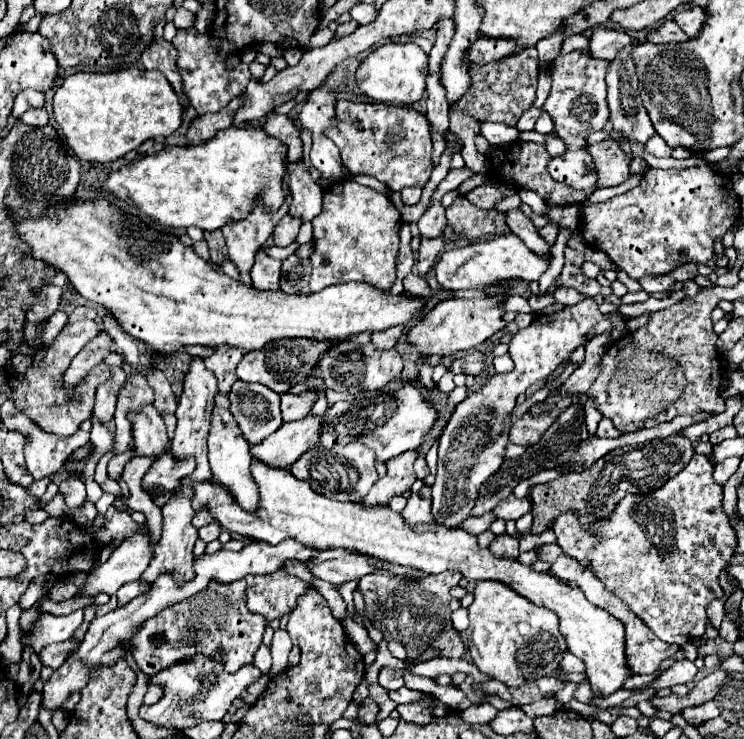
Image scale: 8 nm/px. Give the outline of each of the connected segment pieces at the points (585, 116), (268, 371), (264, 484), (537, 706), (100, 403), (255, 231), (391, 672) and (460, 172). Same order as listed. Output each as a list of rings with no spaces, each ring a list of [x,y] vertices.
[[[572,51],[568,55],[558,55],[552,61],[550,69],[552,89],[544,103],[544,111],[552,117],[554,133],[558,135],[558,139],[566,143],[566,153],[560,157],[552,157],[548,169],[556,181],[580,189],[588,197],[596,191],[596,169],[592,165],[592,157],[586,151],[588,147],[586,139],[592,131],[604,129],[604,123],[610,117],[610,109],[606,103],[606,81],[604,81],[606,71],[608,71],[608,61],[594,59],[588,55],[588,51]]]
[[[280,339],[280,341],[272,341],[268,343],[264,349],[260,351],[250,351],[244,355],[244,359],[240,361],[236,373],[238,379],[248,381],[248,383],[262,383],[266,387],[270,387],[276,393],[290,393],[290,389],[302,381],[306,381],[312,373],[312,369],[316,367],[320,355],[334,345],[334,341],[312,341],[312,339]]]
[[[252,459],[252,477],[258,485],[260,505],[256,513],[248,513],[240,509],[232,493],[224,489],[224,485],[216,481],[204,481],[194,485],[192,507],[198,513],[200,509],[208,509],[214,521],[218,521],[224,529],[232,533],[240,533],[250,539],[260,539],[270,545],[278,545],[284,539],[296,539],[302,545],[316,549],[334,549],[344,547],[350,551],[358,551],[364,555],[372,555],[376,559],[408,565],[422,569],[430,575],[442,573],[446,569],[456,569],[468,581],[500,581],[526,597],[536,605],[544,605],[546,609],[554,609],[560,617],[560,633],[566,639],[568,651],[580,657],[586,665],[586,677],[590,681],[592,693],[598,697],[606,697],[622,687],[622,683],[630,677],[624,657],[624,625],[608,611],[592,605],[578,587],[570,587],[558,581],[554,575],[536,573],[532,565],[522,565],[516,559],[494,557],[490,549],[480,549],[476,537],[466,533],[462,527],[446,529],[438,523],[420,523],[408,525],[400,513],[394,513],[388,505],[366,507],[362,503],[352,501],[334,501],[312,491],[308,481],[298,481],[286,469],[272,469],[270,465],[260,465],[260,461]]]
[[[555,697],[543,698],[530,704],[520,705],[520,707],[531,719],[534,719],[554,713],[557,709],[557,701]]]
[[[110,367],[110,381],[108,381],[108,383],[102,383],[102,385],[96,389],[94,417],[100,419],[102,423],[112,421],[114,409],[116,409],[118,391],[122,389],[124,381],[126,381],[126,373],[122,371],[122,367]]]
[[[290,195],[286,199],[286,203],[276,211],[264,211],[262,205],[256,205],[256,209],[246,219],[236,221],[236,223],[228,223],[222,229],[224,239],[226,239],[226,247],[228,247],[228,257],[236,265],[236,269],[240,271],[238,279],[244,285],[250,285],[250,271],[248,269],[254,263],[256,251],[272,235],[276,223],[288,213],[288,203],[290,203]]]
[[[382,667],[382,669],[380,669],[380,675],[378,675],[378,683],[380,683],[384,689],[388,689],[388,691],[400,689],[400,687],[404,685],[402,673],[404,673],[404,671],[396,671],[396,669],[390,669],[390,667]]]
[[[464,167],[464,169],[450,169],[450,171],[448,171],[448,175],[446,175],[446,179],[438,185],[436,193],[432,195],[432,199],[442,199],[446,191],[456,189],[460,183],[464,183],[464,181],[466,181],[466,179],[470,179],[472,175],[474,175],[474,171],[470,171],[468,167]]]

